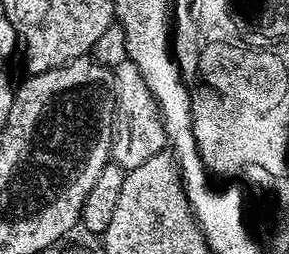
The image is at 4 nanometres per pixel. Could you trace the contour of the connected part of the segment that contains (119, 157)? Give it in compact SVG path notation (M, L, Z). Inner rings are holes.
M122 59L117 68L117 113L112 113L111 160L123 169L141 166L147 158L166 147L167 137L161 119L161 109L151 94L143 74L132 60Z

